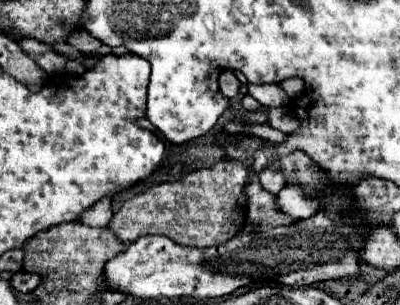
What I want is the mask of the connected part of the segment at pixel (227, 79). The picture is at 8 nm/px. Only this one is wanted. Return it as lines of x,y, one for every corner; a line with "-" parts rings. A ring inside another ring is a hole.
224,71
218,79
218,85
222,94
227,98
233,98
239,92
240,81
236,79
236,75
232,71

